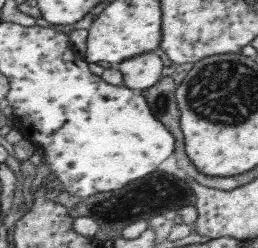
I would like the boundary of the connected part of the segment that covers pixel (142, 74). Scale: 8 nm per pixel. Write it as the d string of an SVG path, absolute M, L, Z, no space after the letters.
M148 52L136 55L115 65L122 76L122 85L132 92L140 92L156 84L161 77L160 58Z

